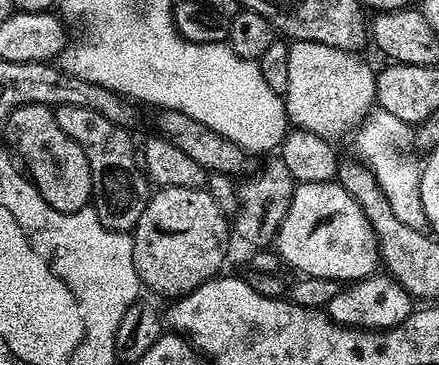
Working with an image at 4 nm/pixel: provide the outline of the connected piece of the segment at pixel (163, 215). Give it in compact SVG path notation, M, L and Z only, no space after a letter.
M159 187L154 190L148 196L147 206L145 211L141 211L141 219L136 223L133 230L133 236L135 242L133 243L133 267L137 271L140 282L144 286L147 285L155 293L160 293L161 296L167 297L166 299L178 299L183 297L189 291L193 291L197 287L201 287L201 283L211 280L212 277L216 276L220 272L219 269L223 265L223 260L227 257L227 233L229 237L229 221L228 218L223 214L222 211L217 207L217 203L211 194L207 192L206 188L201 189L190 189L189 187Z

